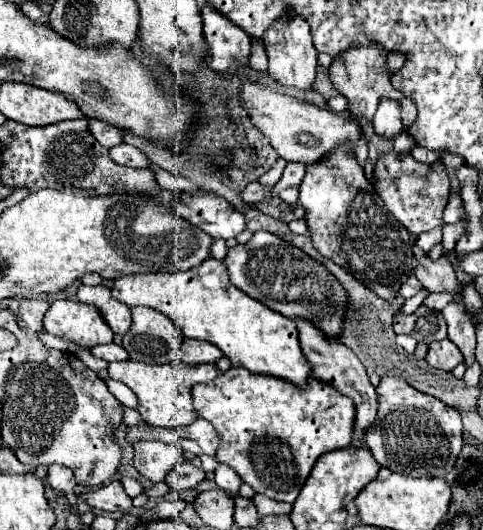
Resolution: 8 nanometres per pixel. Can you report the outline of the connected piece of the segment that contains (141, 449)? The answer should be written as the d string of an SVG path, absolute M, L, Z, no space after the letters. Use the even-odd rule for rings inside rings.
M158 440L134 442L134 466L152 482L162 482L166 472L176 464L184 462L184 450Z

